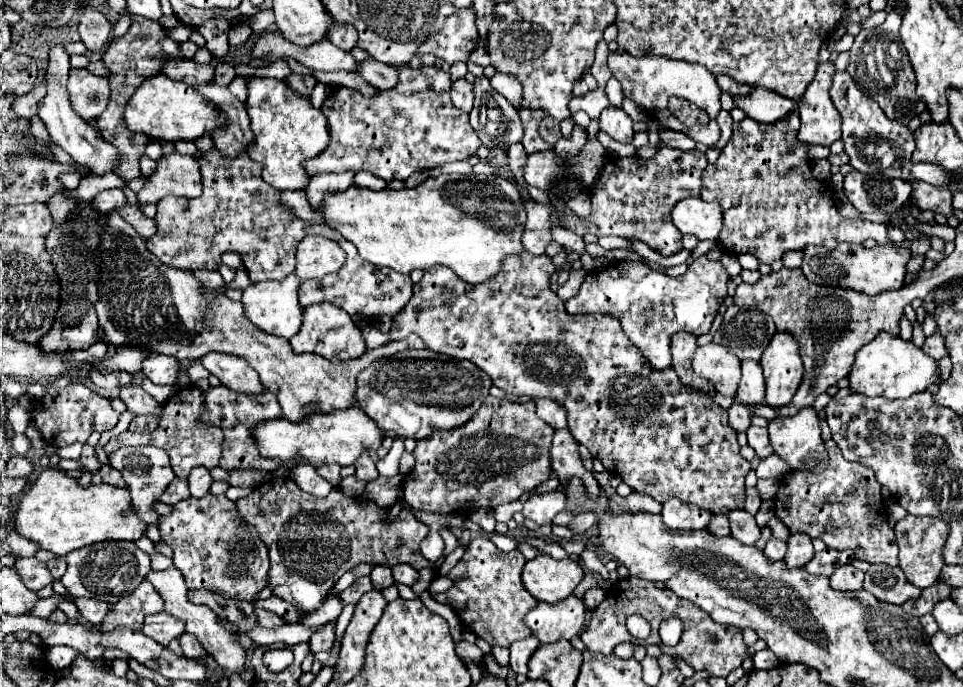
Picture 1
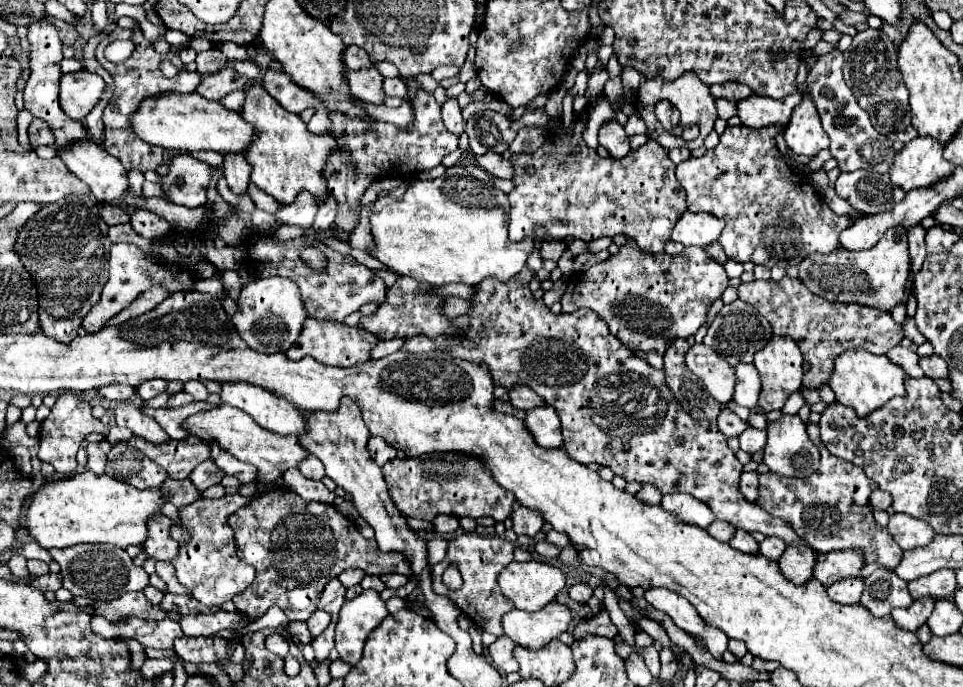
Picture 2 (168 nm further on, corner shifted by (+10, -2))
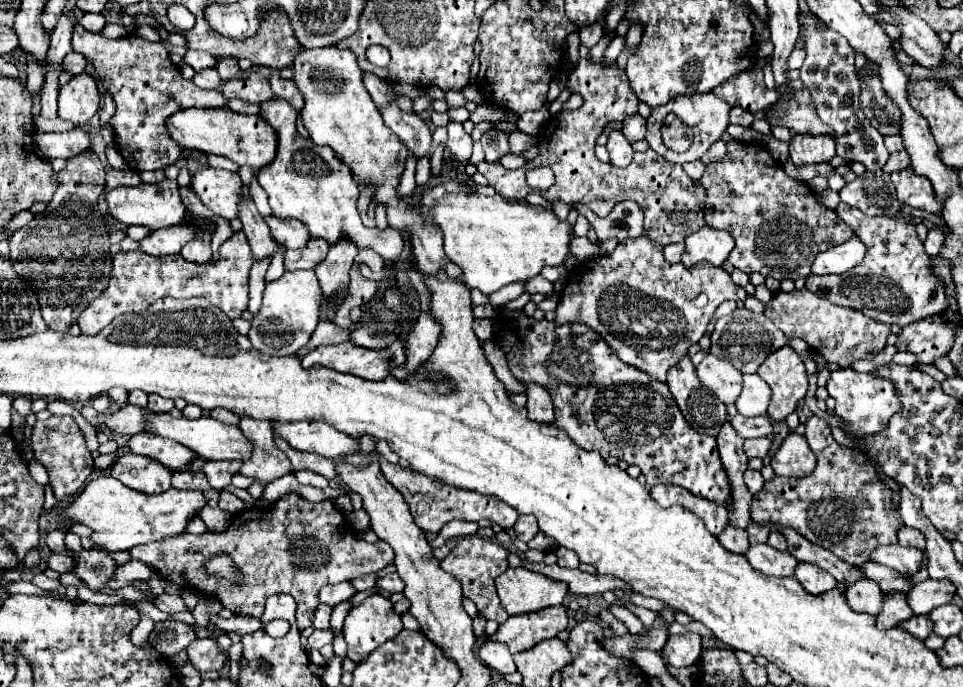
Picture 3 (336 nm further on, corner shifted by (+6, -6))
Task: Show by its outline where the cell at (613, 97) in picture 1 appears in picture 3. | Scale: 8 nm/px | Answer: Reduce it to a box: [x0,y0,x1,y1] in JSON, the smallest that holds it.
[627,21,643,47]

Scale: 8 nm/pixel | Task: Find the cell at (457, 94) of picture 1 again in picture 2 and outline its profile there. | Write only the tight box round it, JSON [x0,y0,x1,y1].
[441,97,465,135]

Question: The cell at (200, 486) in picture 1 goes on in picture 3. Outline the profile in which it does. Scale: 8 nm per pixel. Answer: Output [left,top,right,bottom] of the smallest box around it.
[201,460,243,491]

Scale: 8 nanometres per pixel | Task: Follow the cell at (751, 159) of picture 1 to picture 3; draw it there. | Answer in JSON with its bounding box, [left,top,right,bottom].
[699,141,853,279]

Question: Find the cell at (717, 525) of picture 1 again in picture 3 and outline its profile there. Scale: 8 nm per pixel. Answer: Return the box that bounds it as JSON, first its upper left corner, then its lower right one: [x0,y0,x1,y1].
[717,527,749,555]

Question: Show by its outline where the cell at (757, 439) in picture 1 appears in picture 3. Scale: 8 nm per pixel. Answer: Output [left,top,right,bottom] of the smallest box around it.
[745,437,771,459]

